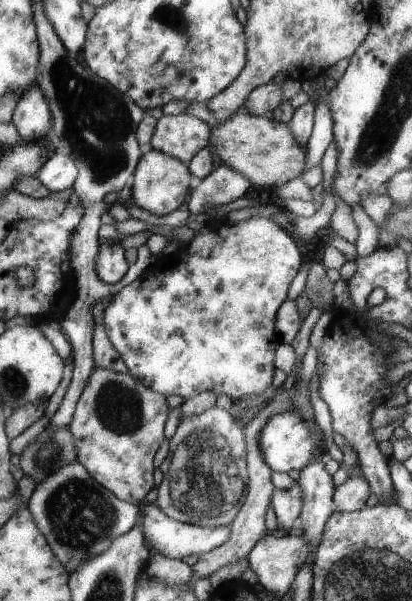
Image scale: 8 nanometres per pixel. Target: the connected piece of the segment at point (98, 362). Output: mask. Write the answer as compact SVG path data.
M112 294L96 300L90 306L90 314L92 316L93 332L91 335L91 346L93 355L93 366L102 366L106 370L118 372L119 374L127 374L128 368L121 361L120 356L113 349L112 344L106 338L104 326L102 326L102 312L112 298Z

